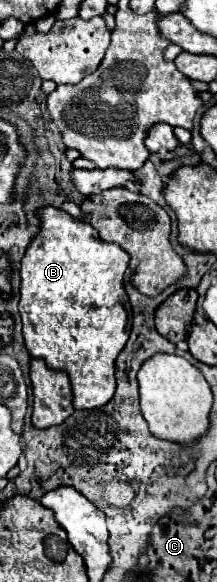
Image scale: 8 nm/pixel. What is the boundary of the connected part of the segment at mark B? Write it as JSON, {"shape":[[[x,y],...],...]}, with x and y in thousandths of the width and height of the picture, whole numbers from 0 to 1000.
{"shape":[[[194,357],[194,392],[120,426],[92,460],[92,543],[111,557],[111,588],[147,615],[194,615],[221,632],[304,636],[341,663],[341,701],[433,704],[507,691],[535,670],[525,622],[562,605],[590,570],[590,533],[571,471],[599,457],[599,440],[544,419],[461,412],[442,392],[406,381],[341,378],[267,357]]]}

